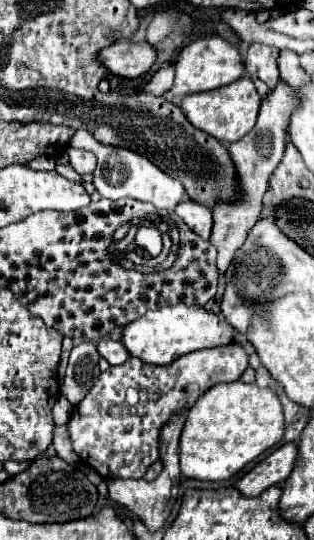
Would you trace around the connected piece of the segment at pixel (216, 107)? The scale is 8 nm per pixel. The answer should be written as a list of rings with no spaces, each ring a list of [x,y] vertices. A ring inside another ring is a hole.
[[[242,76],[238,82],[232,82],[228,86],[202,92],[202,94],[190,94],[182,100],[182,110],[190,124],[194,124],[198,130],[222,140],[222,142],[236,142],[240,140],[254,124],[260,108],[260,96],[252,84],[250,78]]]

